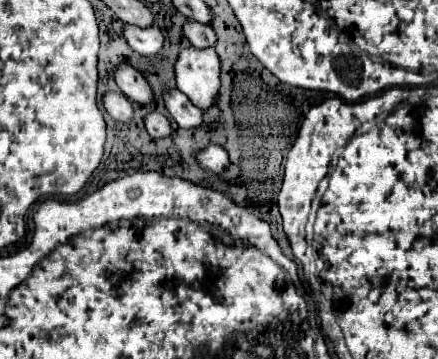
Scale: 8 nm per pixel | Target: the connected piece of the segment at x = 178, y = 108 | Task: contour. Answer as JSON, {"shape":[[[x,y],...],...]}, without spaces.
{"shape":[[[177,88],[167,90],[163,98],[165,98],[165,106],[167,106],[171,118],[181,128],[199,128],[199,126],[203,126],[203,112],[197,106],[193,106],[193,102],[183,92],[179,92]]]}

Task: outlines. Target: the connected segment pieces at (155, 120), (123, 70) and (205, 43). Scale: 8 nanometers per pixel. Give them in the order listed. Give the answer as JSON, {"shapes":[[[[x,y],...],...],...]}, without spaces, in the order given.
{"shapes":[[[[151,112],[145,116],[145,128],[151,134],[151,138],[167,138],[171,134],[171,122],[167,120],[167,116],[159,114],[159,112]]],[[[129,64],[119,66],[119,68],[115,70],[115,82],[117,82],[117,86],[121,88],[121,92],[123,92],[127,98],[131,98],[131,100],[135,100],[135,102],[139,102],[139,104],[143,104],[143,106],[153,102],[153,90],[151,90],[149,82],[147,82],[145,76],[143,76],[139,70],[135,70],[133,66],[129,66]]],[[[187,22],[183,26],[183,34],[189,38],[189,42],[199,48],[199,50],[205,50],[205,48],[213,48],[217,44],[217,36],[213,32],[211,26],[207,24],[199,24],[199,22]]]]}

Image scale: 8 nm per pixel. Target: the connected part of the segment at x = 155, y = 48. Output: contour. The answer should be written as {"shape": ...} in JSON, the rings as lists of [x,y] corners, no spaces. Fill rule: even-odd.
{"shape":[[[125,26],[125,38],[129,46],[141,56],[155,56],[163,48],[163,42],[165,42],[157,26],[151,26],[151,28]]]}

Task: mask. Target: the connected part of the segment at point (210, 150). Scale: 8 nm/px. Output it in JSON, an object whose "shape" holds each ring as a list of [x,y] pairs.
{"shape":[[[209,144],[205,150],[201,150],[197,154],[197,160],[205,170],[211,170],[215,174],[221,174],[229,166],[227,152],[221,146],[215,146],[215,144]]]}

